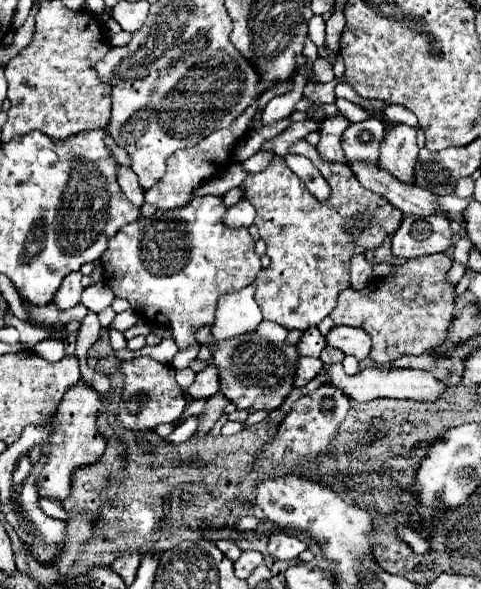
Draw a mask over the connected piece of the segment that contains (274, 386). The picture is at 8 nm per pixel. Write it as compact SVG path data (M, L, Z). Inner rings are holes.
M210 325L196 329L194 339L198 345L208 345L212 349L212 363L220 375L220 393L238 405L236 409L248 409L252 413L262 409L268 413L276 411L294 389L296 363L300 359L296 345L272 343L268 339L262 339L258 333L246 333L216 341L210 333Z

